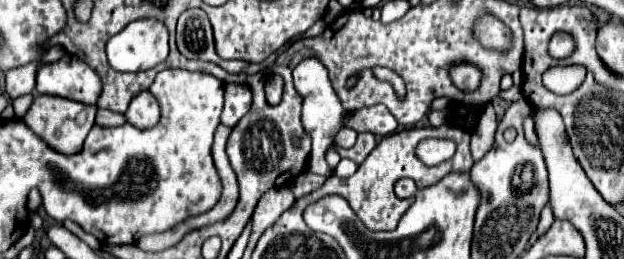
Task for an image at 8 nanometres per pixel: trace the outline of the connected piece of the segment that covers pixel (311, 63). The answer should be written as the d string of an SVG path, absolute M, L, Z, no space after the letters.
M305 58L303 62L297 64L297 68L293 70L293 82L295 82L295 90L297 94L303 98L303 112L301 112L301 122L305 132L311 138L313 150L311 150L311 166L309 170L313 170L315 174L323 174L323 176L331 176L331 168L325 162L325 152L327 148L333 144L335 134L343 128L343 120L347 116L347 110L343 108L341 100L337 98L329 74L323 68L321 60L317 58Z

